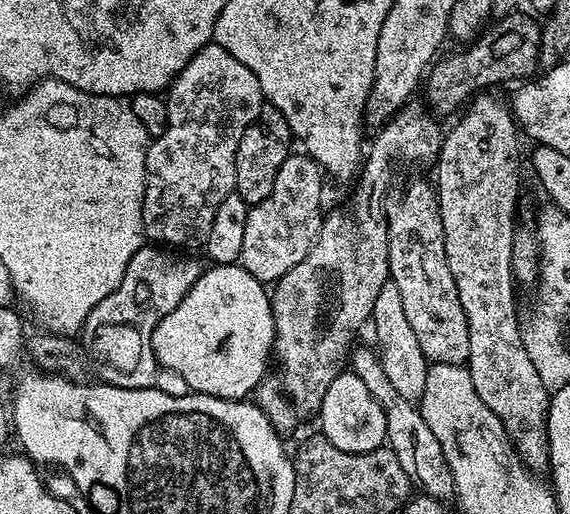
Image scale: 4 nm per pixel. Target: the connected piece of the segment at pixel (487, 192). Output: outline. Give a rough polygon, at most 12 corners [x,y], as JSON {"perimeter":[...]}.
{"perimeter":[[495,93],[442,136],[433,186],[477,397],[551,466],[511,247],[520,136]]}

